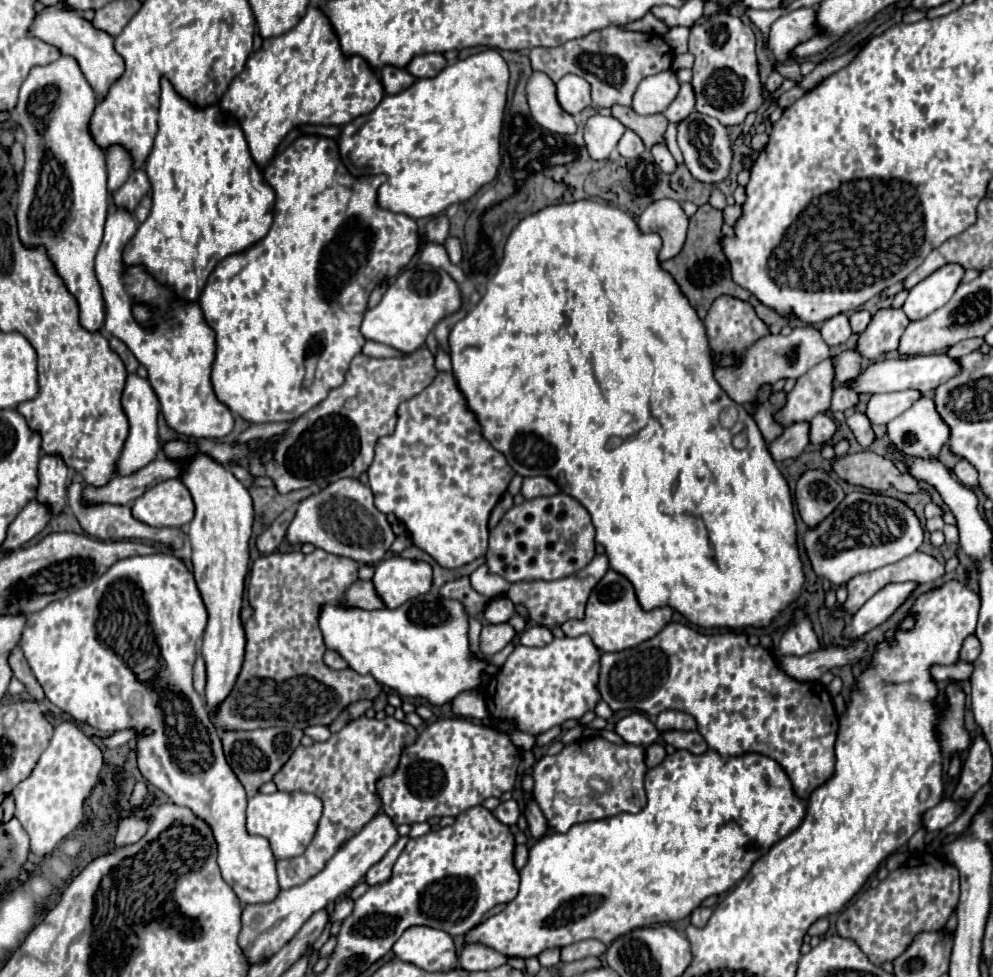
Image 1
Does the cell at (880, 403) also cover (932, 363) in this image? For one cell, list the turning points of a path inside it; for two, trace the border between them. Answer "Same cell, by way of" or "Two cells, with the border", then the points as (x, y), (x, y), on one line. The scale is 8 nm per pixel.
Two cells, with the border (872, 395), (885, 392), (915, 389), (918, 390), (923, 396)

